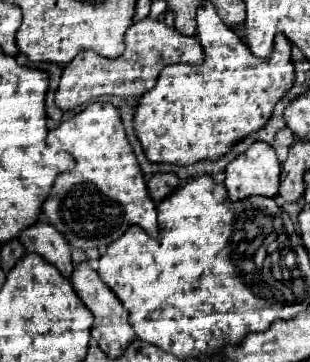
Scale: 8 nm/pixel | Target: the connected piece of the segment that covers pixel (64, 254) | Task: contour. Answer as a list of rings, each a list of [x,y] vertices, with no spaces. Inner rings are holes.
[[[34,224],[30,228],[26,228],[20,238],[18,238],[26,252],[34,252],[42,258],[46,258],[50,264],[54,264],[62,274],[64,278],[70,280],[70,272],[74,270],[72,266],[72,254],[70,254],[70,248],[68,248],[68,242],[64,240],[64,236],[50,224]]]

